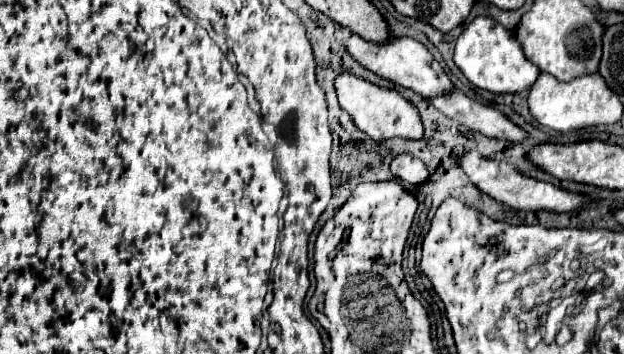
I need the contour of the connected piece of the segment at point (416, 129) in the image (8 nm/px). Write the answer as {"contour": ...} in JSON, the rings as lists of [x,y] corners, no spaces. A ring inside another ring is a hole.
{"contour":[[[341,74],[335,80],[335,90],[337,98],[343,110],[347,110],[355,122],[355,126],[371,136],[377,142],[383,140],[393,140],[393,138],[403,138],[403,140],[423,140],[423,124],[417,108],[405,100],[399,92],[375,86],[359,76],[353,74]]]}

